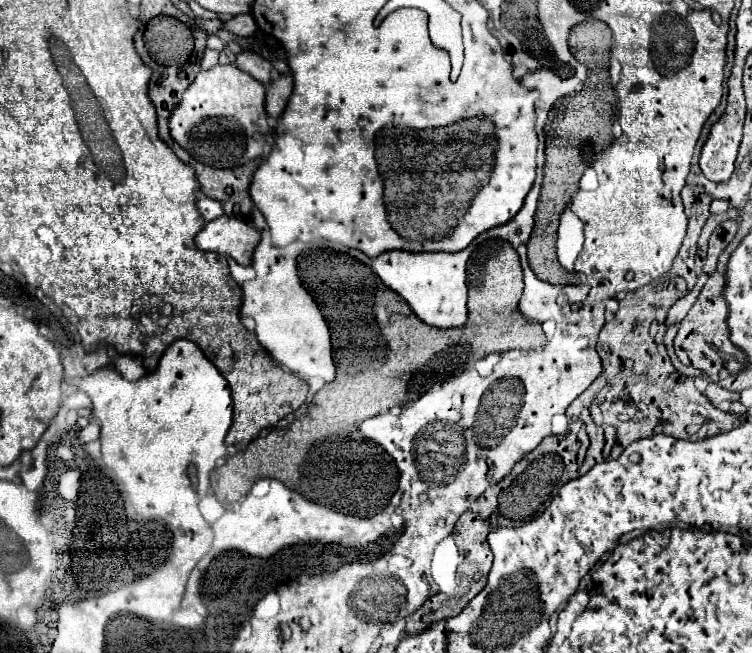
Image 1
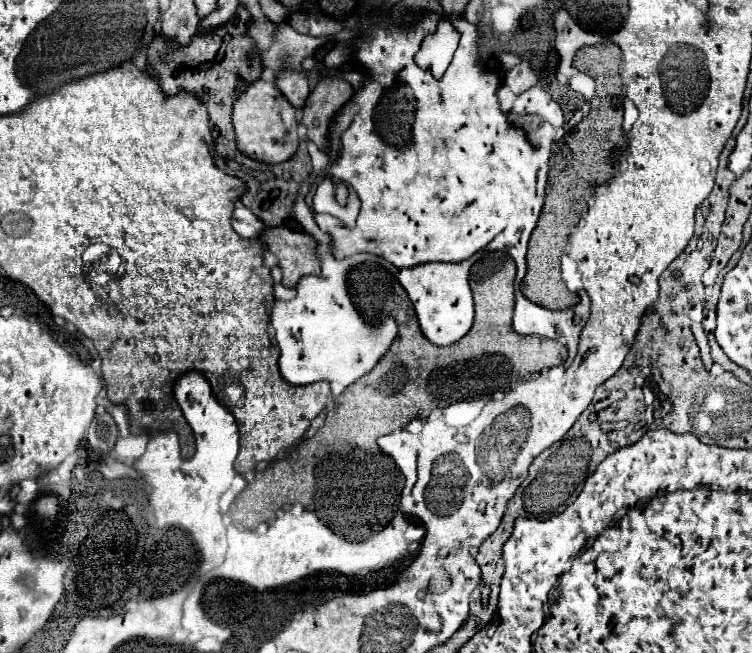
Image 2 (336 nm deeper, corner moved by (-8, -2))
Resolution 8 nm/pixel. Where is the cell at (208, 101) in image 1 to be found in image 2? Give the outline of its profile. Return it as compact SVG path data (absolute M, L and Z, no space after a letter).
M256 80L248 84L244 94L234 100L232 124L236 134L236 148L252 160L266 164L286 162L298 148L298 122L294 106L288 104L282 94L278 94L278 88L272 82Z

